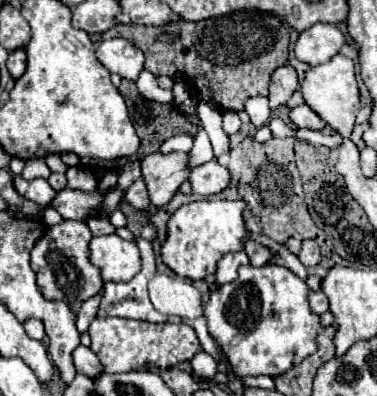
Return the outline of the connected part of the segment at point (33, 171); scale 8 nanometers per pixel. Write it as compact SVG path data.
M32 158L26 162L26 168L22 170L22 176L26 180L32 180L32 178L48 178L52 172L48 168L48 164L42 160L42 158Z

